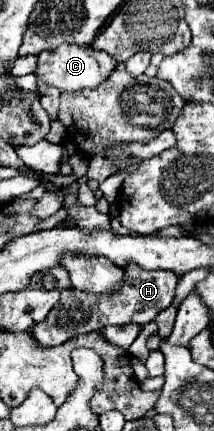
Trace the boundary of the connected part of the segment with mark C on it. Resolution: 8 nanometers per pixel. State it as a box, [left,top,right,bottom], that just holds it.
[35,46,115,90]

